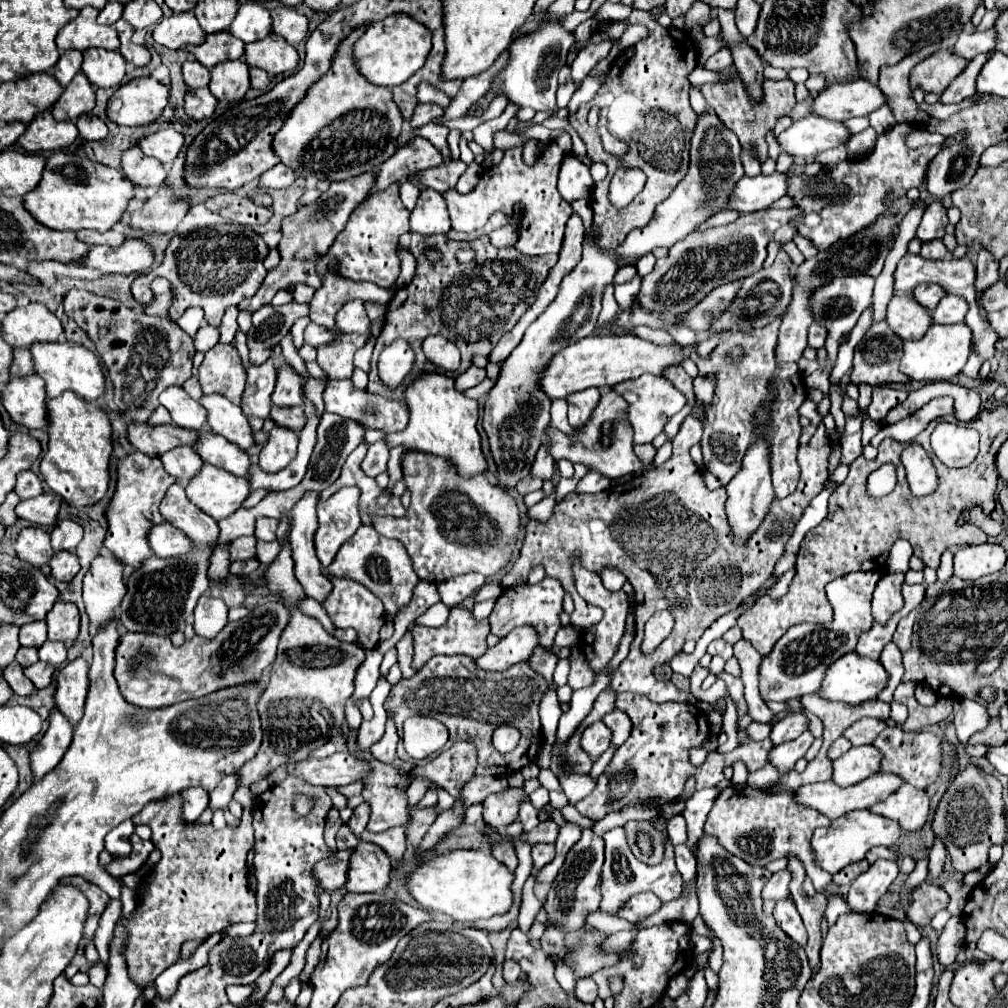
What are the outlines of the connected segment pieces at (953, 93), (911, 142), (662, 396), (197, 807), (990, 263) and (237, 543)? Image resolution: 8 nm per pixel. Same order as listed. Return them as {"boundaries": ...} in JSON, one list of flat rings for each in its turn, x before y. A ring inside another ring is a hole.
{"boundaries":[[[983,53,983,55,977,55,975,59,969,61,969,65,965,67,965,71,945,89,945,93,941,95,941,103,959,103,963,101,965,97,971,97,975,95,975,87,977,87,977,75,981,71,981,67,987,63,991,53]],[[920,129,908,135,906,143,908,147,915,149,923,145,937,145,943,143,943,136,929,133,926,129]],[[641,375,629,383,619,383,615,391,619,391,631,405,627,417,635,429,635,443,651,443,659,433,663,433,665,423,687,405,687,397,667,377,661,375]],[[199,787,183,789,183,819,185,823,193,823,207,807,209,793]],[[981,251,979,253,979,259,976,262,975,295,976,302,979,309,981,309,981,315,985,319,987,319,987,313,980,306,979,297,983,295,985,289,989,289,993,283,997,283,997,269,999,269,999,263,987,251]],[[239,537,231,543,231,551,229,551,229,561,247,561,247,559,255,559,257,555,257,539,251,537]]]}

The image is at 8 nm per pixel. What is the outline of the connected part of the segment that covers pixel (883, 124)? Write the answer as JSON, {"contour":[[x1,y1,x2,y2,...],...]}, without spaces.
{"contour":[[881,107,881,109,873,111,873,113,869,115,869,121,871,121,871,127,873,127,877,133,885,133,885,131,889,131,889,127,895,125,895,119,893,119,889,107]]}

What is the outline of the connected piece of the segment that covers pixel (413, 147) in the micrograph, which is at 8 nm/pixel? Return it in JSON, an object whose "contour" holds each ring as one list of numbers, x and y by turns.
{"contour":[[415,137,407,145,399,147,391,159,381,163,375,173,375,183,369,191,369,197,379,191,385,191,389,185,397,183,403,177,411,177,417,171,439,167,441,161,441,153,427,139]]}

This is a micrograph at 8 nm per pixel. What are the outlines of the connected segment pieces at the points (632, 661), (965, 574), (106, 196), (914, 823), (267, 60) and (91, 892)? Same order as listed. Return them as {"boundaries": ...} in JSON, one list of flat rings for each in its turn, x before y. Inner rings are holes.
{"boundaries":[[[687,417,673,439,673,455,663,467,651,469,645,475,637,475,623,485,613,485,611,489,595,495,573,491,555,505,549,521,529,521,521,555,501,581,503,587,521,585,527,581,533,567,543,565,547,577,559,579,563,589,571,594,574,602,571,615,573,627,577,631,585,631,597,625,603,619,604,612,579,597,574,586,572,565,569,565,571,555,579,553,583,567,589,571,601,573,607,567,617,567,625,577,629,577,629,583,637,595,635,639,631,643,629,657,611,671,611,681,607,687,613,689,615,695,637,693,657,704,673,701,693,705,697,704,697,700,713,704,727,697,725,682,724,690,719,690,719,697,712,697,711,690,701,690,702,682,708,676,708,668,699,664,690,677,692,694,679,690,671,682,655,681,651,669,655,665,665,665,677,651,683,649,687,639,697,641,713,621,737,609,741,601,753,595,773,575,775,565,783,557,785,545,791,539,805,507,823,489,829,477,827,467,831,441,825,425,821,423,811,441,799,447,797,463,801,467,801,481,797,489,783,499,775,497,757,531,745,545,735,545,735,535,725,513,725,489,707,489,699,467,689,455,691,445,699,443,701,435,703,425,697,419],[655,611,669,611,675,617,675,627,653,653,645,655,641,651,643,627]],[[997,543,965,545,955,553,955,575,961,579,979,579,1005,565,1007,553]],[[55,153,47,159,41,183,23,197,25,209,35,215,39,223,57,231,109,231,127,211,127,203,135,197,135,185,121,169,107,167,87,157,71,153]],[[909,783,899,787,885,803,877,803,871,811,897,819,903,831,919,831,929,821,929,795]],[[267,35,261,41,247,43,245,47,245,63,249,67,265,69,269,75,279,75,293,71,299,63,297,51,281,39,281,35]],[[69,877,69,879,65,879,65,881,71,881,71,883,75,883,75,885,81,885,81,891,85,891,85,895,87,895,87,899,89,899,89,903,91,903,89,915,101,913,101,911,107,907,109,895,107,895,105,891,101,891,99,887,91,885,91,883,85,883,85,879,81,879,81,877]]]}

